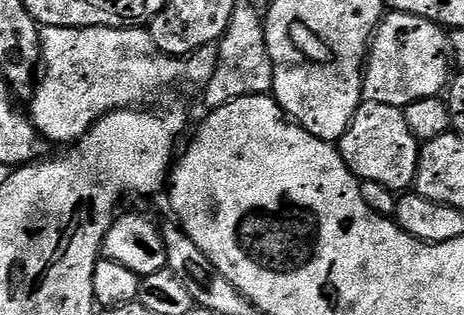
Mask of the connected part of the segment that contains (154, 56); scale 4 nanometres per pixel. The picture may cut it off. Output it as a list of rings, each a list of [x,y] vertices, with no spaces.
[[[146,27],[137,28],[43,28],[39,37],[43,43],[41,75],[37,81],[35,96],[29,101],[29,115],[44,141],[62,146],[74,145],[102,116],[120,108],[143,106],[146,100],[174,84],[207,85],[218,64],[219,49],[214,44],[197,50],[191,56],[180,58],[166,56],[153,42]]]

